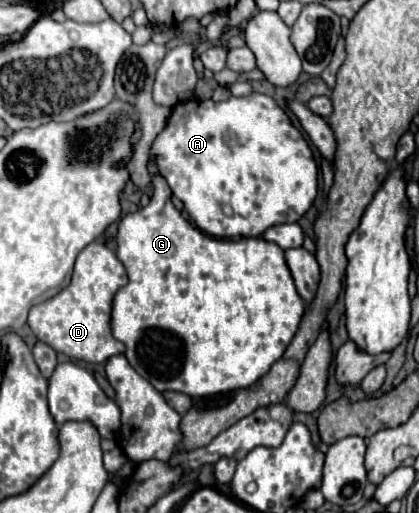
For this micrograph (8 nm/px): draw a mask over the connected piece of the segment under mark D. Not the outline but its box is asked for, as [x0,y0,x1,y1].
[28,240,128,362]

